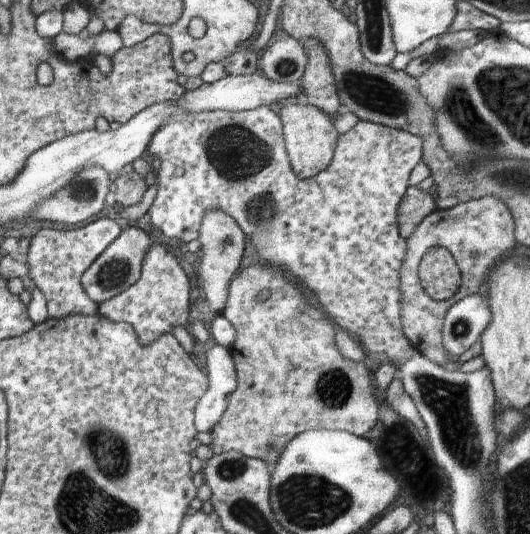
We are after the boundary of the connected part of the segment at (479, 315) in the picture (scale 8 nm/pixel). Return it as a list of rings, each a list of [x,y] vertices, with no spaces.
[[[476,293],[459,300],[446,313],[442,327],[443,348],[453,357],[462,356],[479,341],[487,324],[491,324],[487,295]]]

